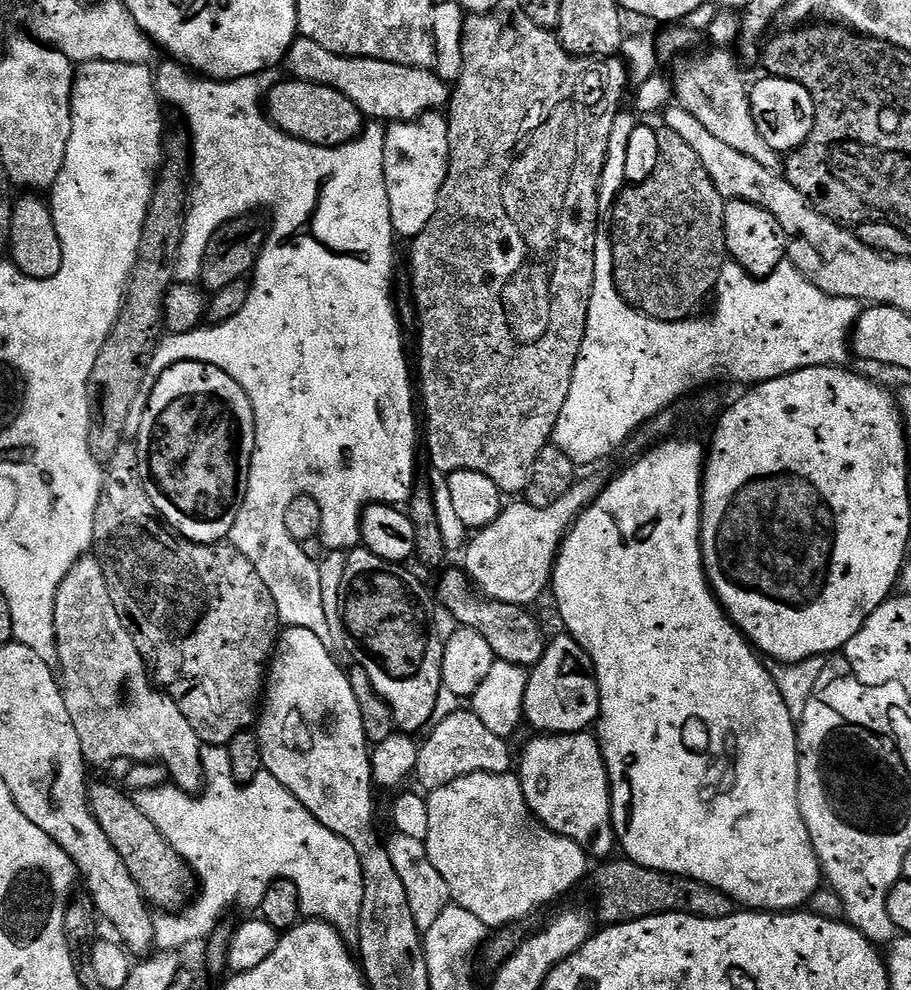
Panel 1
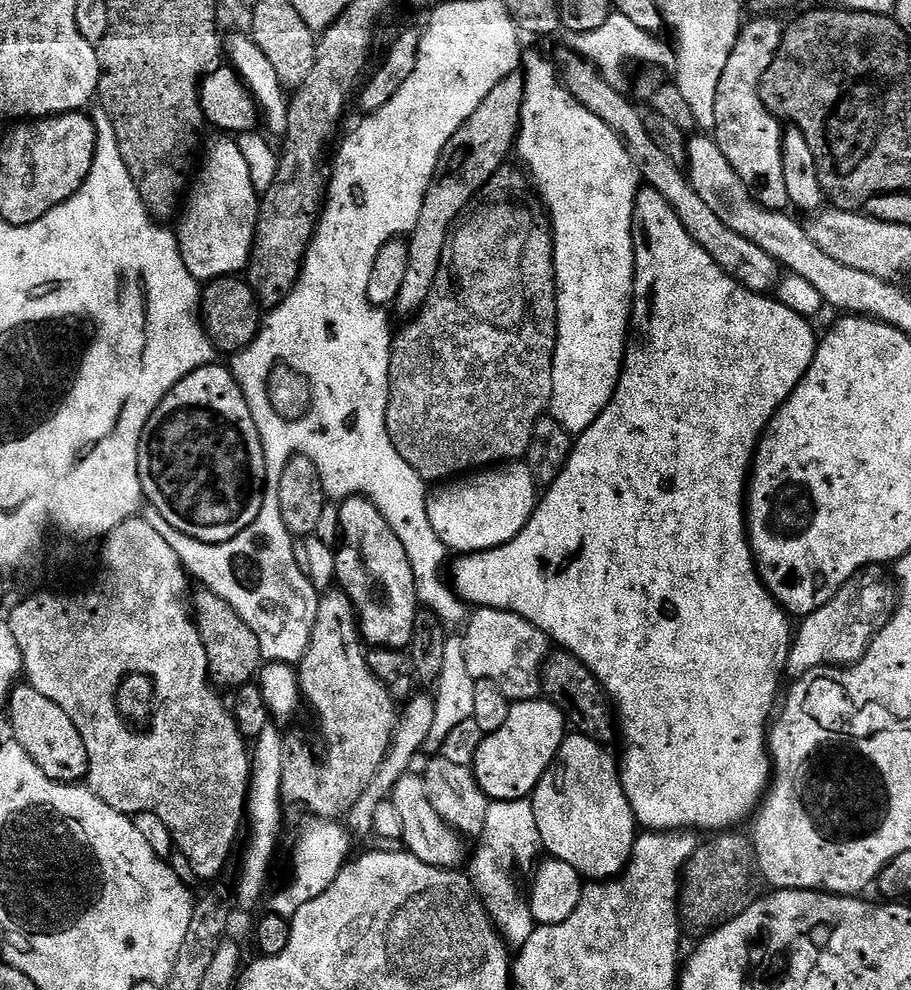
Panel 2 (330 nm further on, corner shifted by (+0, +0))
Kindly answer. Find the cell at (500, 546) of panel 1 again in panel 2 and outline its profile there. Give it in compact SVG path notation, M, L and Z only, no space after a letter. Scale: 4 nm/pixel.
M413 695L412 699L403 705L398 716L392 745L382 762L382 766L378 766L378 774L374 774L374 778L370 778L370 786L366 786L366 790L362 790L362 798L358 798L356 805L348 812L346 817L347 827L357 837L371 837L373 835L374 813L377 812L378 806L382 806L382 802L391 800L394 786L398 786L398 782L403 776L409 775L411 768L408 767L415 762L416 755L421 755L424 752L424 743L426 738L430 738L430 729L434 727L436 702L431 695L420 695Z

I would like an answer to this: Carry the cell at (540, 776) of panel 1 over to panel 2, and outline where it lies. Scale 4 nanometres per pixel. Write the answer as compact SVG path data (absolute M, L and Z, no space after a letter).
M579 734L565 735L554 762L542 774L538 786L530 797L534 806L534 822L538 822L538 834L543 851L553 860L574 866L581 878L588 882L615 880L627 869L628 860L636 845L638 825L630 802L620 781L618 760L611 756L603 744Z

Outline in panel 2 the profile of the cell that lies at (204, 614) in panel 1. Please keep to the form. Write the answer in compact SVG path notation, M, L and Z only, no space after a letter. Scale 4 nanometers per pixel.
M200 590L196 596L194 619L196 629L199 630L200 637L206 646L211 679L221 689L229 688L229 690L253 683L262 667L260 643L254 630L250 630L250 626L246 626L246 622L242 622L240 615L222 598L218 598L218 594L207 590Z

